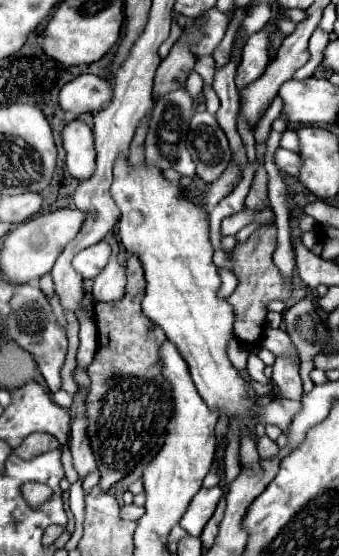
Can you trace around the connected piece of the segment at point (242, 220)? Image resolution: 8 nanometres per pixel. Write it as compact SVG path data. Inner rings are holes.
M242 210L234 216L228 216L222 220L222 236L228 236L228 234L236 234L240 232L246 224L250 222L256 222L260 220L260 224L266 224L268 220L272 220L272 210L264 210L264 212L252 212L252 210Z

